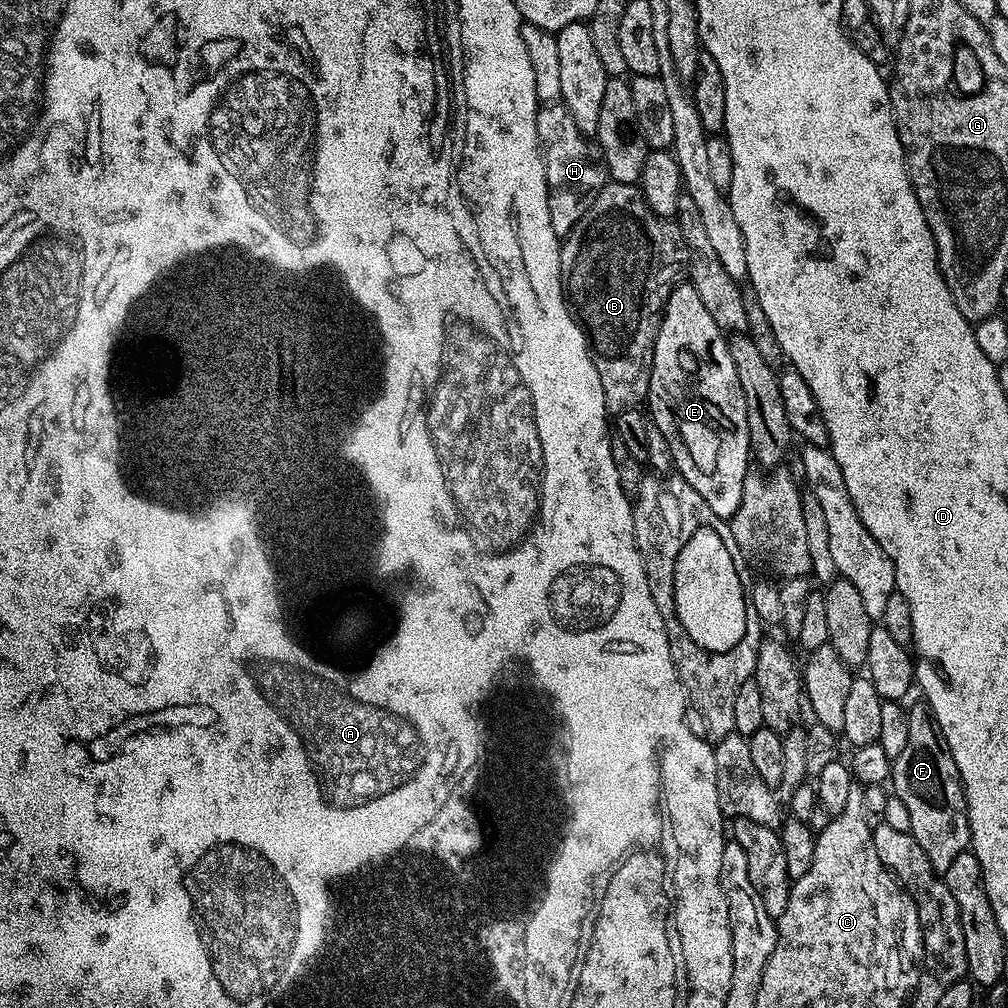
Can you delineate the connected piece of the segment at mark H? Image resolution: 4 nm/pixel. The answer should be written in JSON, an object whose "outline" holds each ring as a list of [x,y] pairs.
{"outline":[[[563,102],[543,105],[536,113],[536,137],[544,158],[544,173],[548,183],[550,226],[561,238],[582,218],[588,208],[588,199],[595,196],[606,183],[604,162],[593,141],[585,132],[578,130],[570,110]]]}

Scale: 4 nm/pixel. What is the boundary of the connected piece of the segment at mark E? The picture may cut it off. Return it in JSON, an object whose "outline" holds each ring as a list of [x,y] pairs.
{"outline":[[[691,282],[677,284],[664,304],[664,314],[654,342],[646,408],[651,423],[662,430],[670,446],[672,463],[678,475],[702,494],[706,506],[710,506],[714,514],[725,518],[734,515],[742,502],[742,486],[750,470],[746,398],[734,370],[734,358],[730,358],[725,333],[721,332],[718,322],[710,318]]]}

